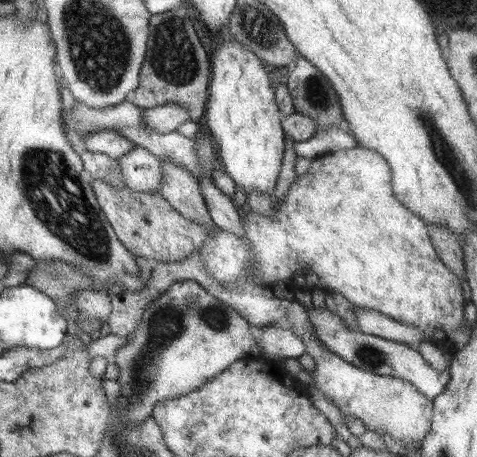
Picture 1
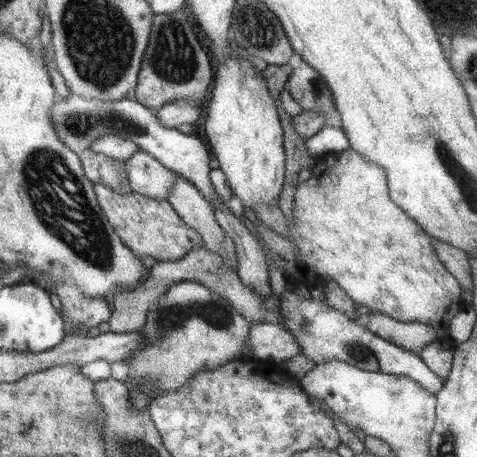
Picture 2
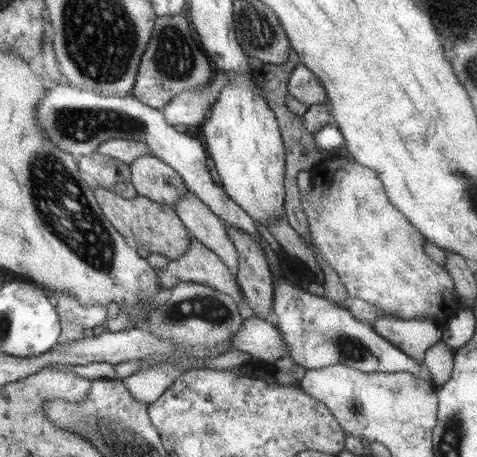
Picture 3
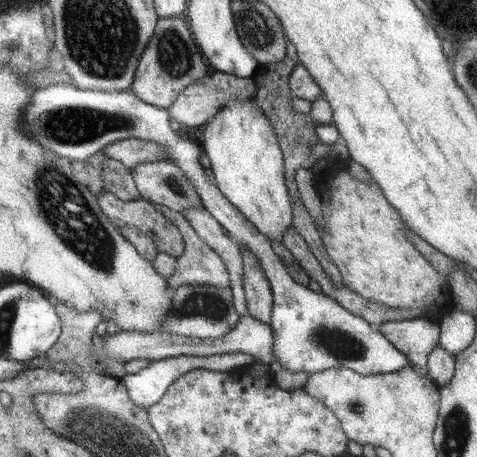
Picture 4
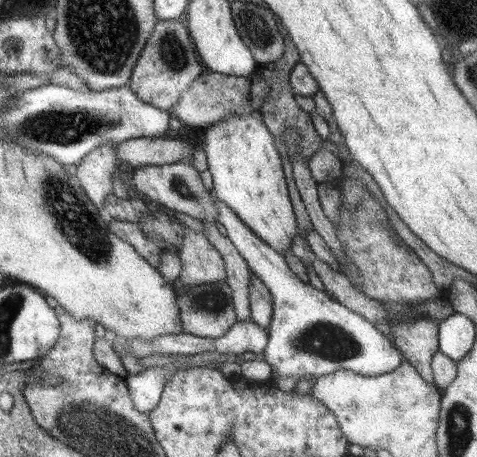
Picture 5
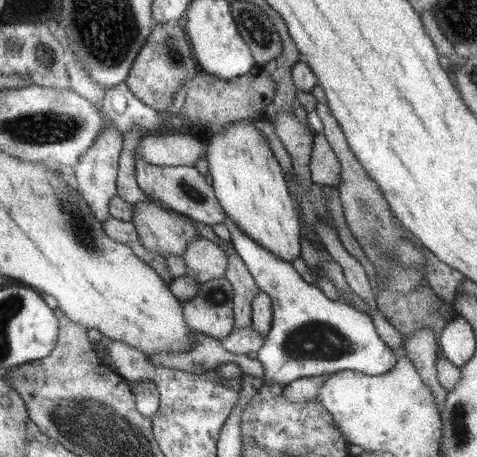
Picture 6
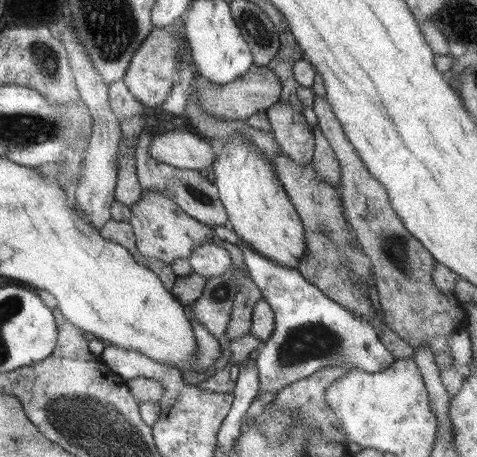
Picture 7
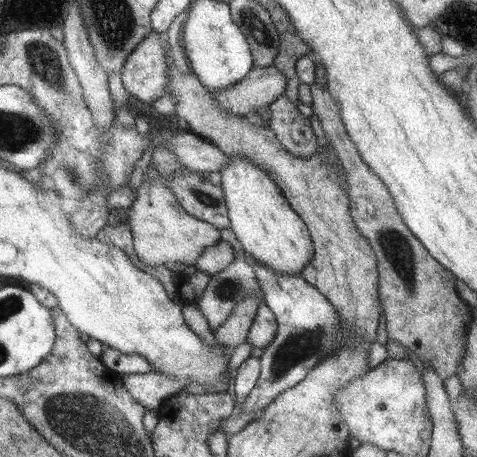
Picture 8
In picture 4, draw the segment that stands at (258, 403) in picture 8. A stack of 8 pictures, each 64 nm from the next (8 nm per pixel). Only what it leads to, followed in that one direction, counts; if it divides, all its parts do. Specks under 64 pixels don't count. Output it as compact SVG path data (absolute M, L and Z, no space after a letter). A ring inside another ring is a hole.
M47 84L47 88L37 88L31 106L27 106L27 126L31 140L43 144L49 152L57 156L77 160L89 160L99 154L107 144L119 140L143 140L153 142L163 152L163 160L173 164L185 180L191 184L195 194L201 200L201 206L225 228L227 238L235 244L243 244L247 252L259 258L265 278L273 294L271 306L271 330L275 336L275 360L283 368L293 372L321 372L337 366L351 368L357 374L389 374L401 372L403 368L413 368L413 364L399 352L373 324L349 314L335 300L327 298L323 292L311 292L309 288L297 284L289 274L285 264L273 254L267 238L251 224L247 218L215 188L211 176L205 174L205 168L199 162L203 148L193 140L181 138L179 132L171 130L171 120L167 110L155 108L139 100L131 90L123 92L97 92L97 90L79 90L71 84Z

